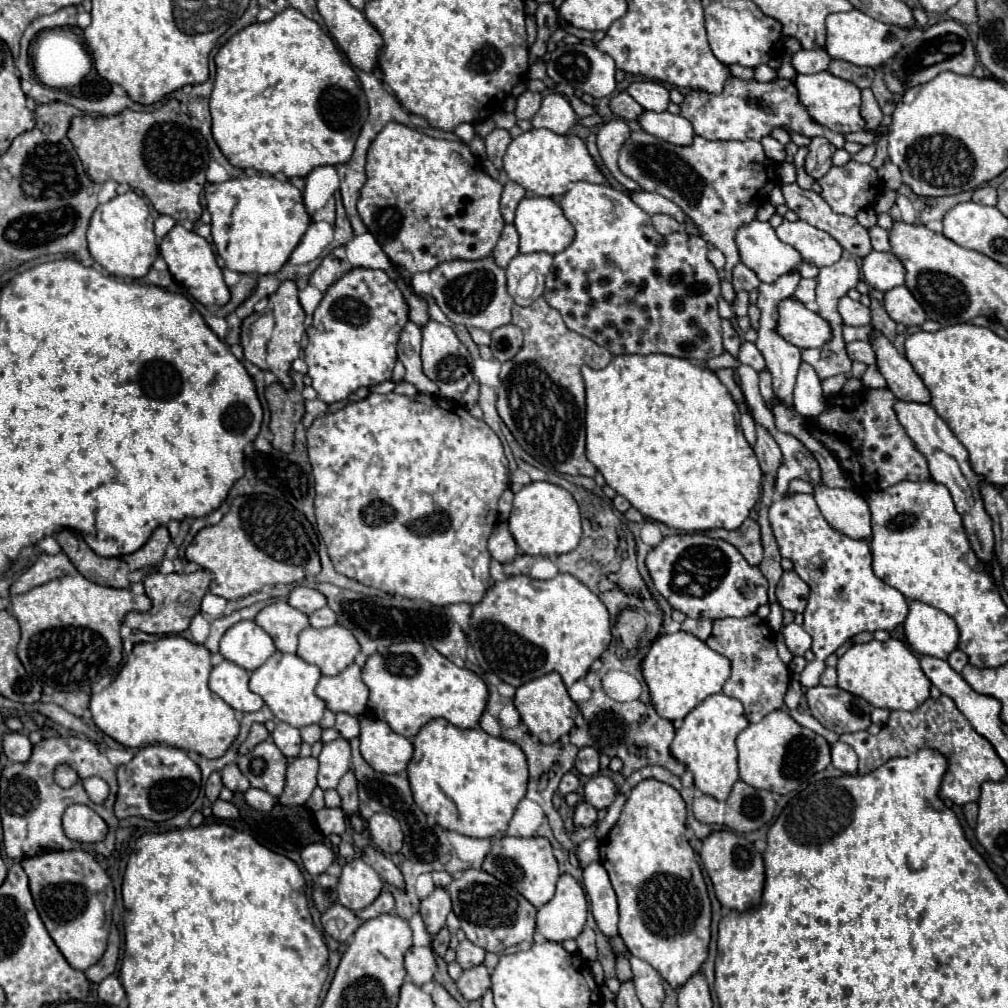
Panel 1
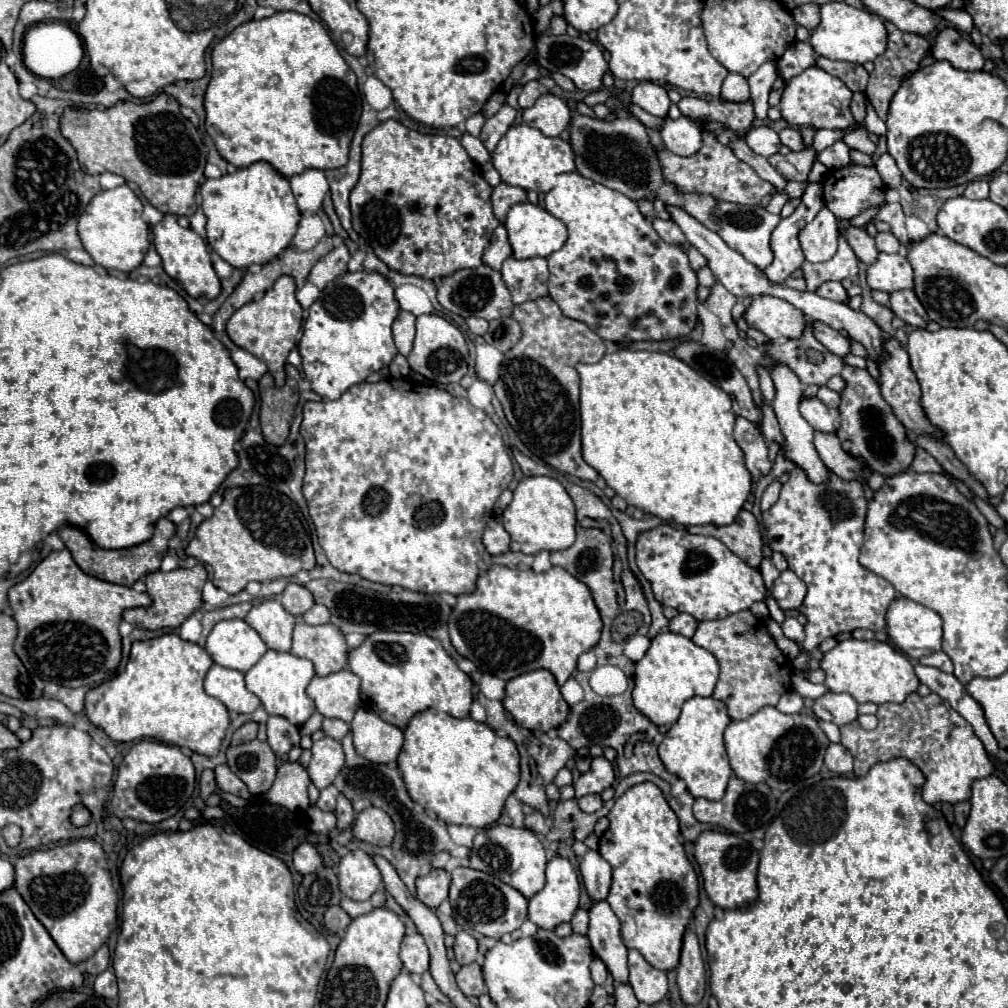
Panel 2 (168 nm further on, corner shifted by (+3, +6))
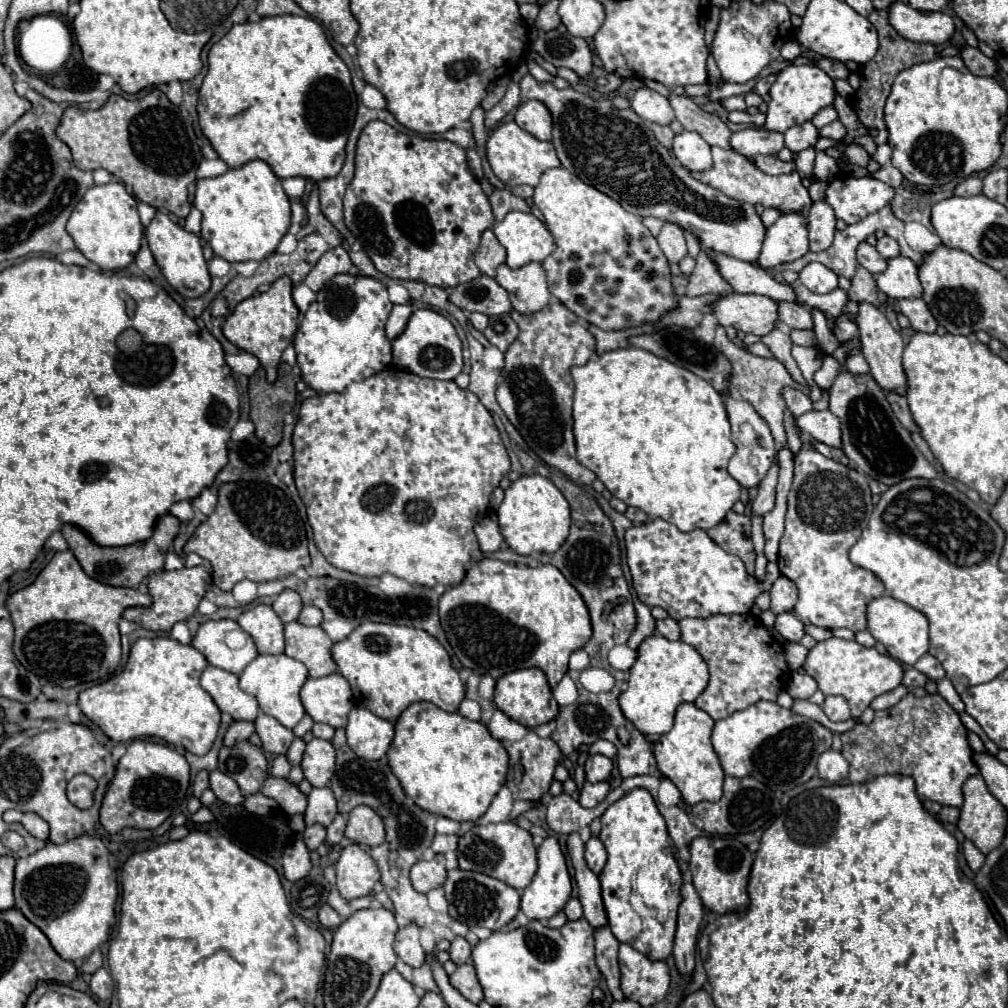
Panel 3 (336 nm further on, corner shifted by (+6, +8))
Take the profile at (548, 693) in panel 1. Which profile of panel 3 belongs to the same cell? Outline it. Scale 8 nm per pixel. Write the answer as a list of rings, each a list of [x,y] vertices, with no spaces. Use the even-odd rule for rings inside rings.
[[[523,668],[523,670],[515,670],[509,674],[503,674],[497,680],[495,686],[495,698],[493,704],[505,712],[509,718],[513,718],[515,722],[523,724],[525,728],[537,728],[541,724],[547,724],[551,720],[557,718],[559,714],[559,704],[555,702],[549,682],[545,678],[545,672],[539,668]]]

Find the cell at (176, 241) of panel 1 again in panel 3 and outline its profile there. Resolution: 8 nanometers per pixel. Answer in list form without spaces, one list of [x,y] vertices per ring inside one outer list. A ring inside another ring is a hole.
[[[157,212],[151,224],[145,228],[145,238],[149,242],[149,248],[155,256],[157,266],[161,268],[167,282],[185,298],[199,298],[203,296],[211,286],[211,274],[207,270],[207,262],[203,258],[201,240],[193,234],[181,228],[179,224],[171,222],[165,212]]]

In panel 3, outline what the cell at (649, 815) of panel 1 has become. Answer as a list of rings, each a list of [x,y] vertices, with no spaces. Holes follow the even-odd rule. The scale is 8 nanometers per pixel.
[[[637,788],[613,802],[601,816],[599,838],[607,850],[607,864],[599,874],[599,880],[613,936],[619,942],[633,946],[649,960],[665,960],[673,952],[677,908],[681,904],[681,870],[665,818],[659,814],[653,796],[647,790]],[[633,874],[637,874],[637,892],[643,896],[645,906],[653,908],[653,916],[641,916],[629,904]]]

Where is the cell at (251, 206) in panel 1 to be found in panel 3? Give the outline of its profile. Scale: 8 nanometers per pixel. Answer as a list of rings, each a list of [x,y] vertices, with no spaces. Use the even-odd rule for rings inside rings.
[[[251,160],[245,166],[229,170],[221,176],[197,180],[193,204],[203,214],[201,238],[213,248],[215,256],[225,258],[231,264],[263,260],[273,254],[291,224],[289,198],[281,180],[263,160]]]

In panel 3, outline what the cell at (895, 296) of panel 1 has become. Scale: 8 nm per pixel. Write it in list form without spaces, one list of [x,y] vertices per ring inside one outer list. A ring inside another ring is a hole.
[[[903,298],[899,300],[899,310],[905,314],[917,332],[935,332],[937,322],[931,316],[927,304],[921,298]]]

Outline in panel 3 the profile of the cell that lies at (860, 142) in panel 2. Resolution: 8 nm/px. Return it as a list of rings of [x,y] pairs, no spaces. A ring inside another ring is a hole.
[[[849,144],[847,146],[847,150],[845,150],[845,156],[847,156],[847,160],[851,162],[851,164],[857,164],[857,166],[867,166],[867,162],[869,162],[869,154],[867,154],[867,150],[863,148],[863,146],[859,146],[859,144]]]

